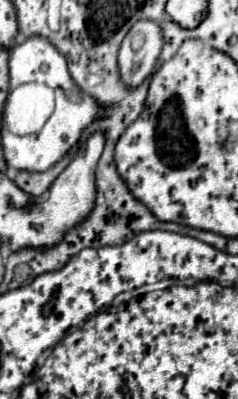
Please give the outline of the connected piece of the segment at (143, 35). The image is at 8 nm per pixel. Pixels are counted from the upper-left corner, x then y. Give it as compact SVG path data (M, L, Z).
M137 21L119 49L119 75L123 83L135 89L155 67L161 53L161 27L155 21Z

